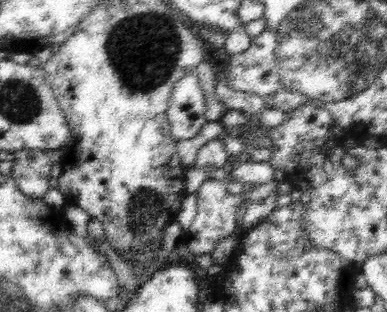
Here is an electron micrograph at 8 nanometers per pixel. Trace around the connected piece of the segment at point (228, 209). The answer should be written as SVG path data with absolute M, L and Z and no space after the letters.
M219 178L205 179L196 191L197 213L192 224L186 230L186 249L193 253L210 253L214 244L224 237L235 234L236 209L243 201L241 196L232 196L228 192L228 181Z

